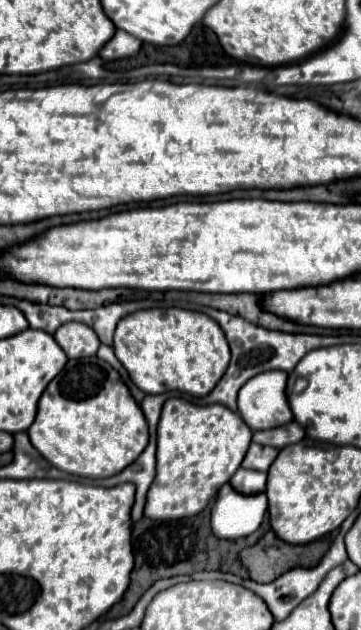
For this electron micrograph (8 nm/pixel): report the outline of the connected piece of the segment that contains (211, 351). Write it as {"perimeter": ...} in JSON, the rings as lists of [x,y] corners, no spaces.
{"perimeter":[[[179,307],[143,309],[123,317],[115,329],[113,349],[133,383],[149,395],[181,391],[203,397],[229,365],[229,345],[217,321],[205,313]]]}

